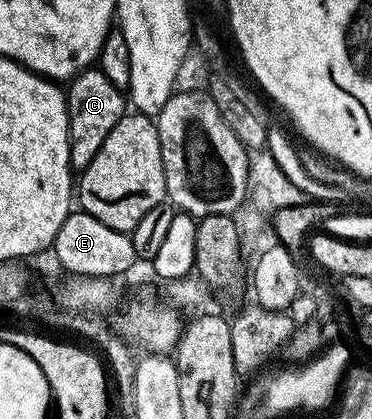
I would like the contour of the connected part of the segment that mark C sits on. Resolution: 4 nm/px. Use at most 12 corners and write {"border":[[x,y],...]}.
{"border":[[98,67],[65,89],[71,168],[93,163],[128,112],[124,90]]}

